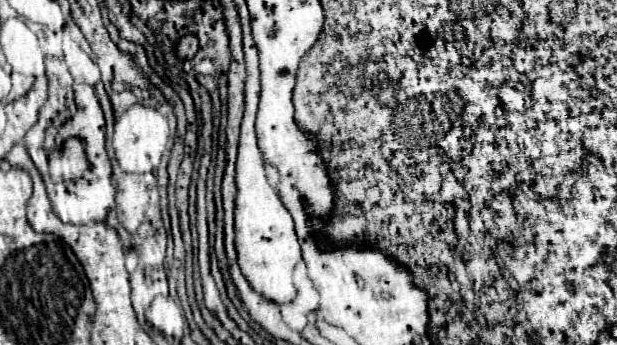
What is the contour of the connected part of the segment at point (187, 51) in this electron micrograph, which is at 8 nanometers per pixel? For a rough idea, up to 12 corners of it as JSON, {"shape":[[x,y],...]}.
{"shape":[[194,34],[178,42],[178,58],[192,58],[199,42]]}

